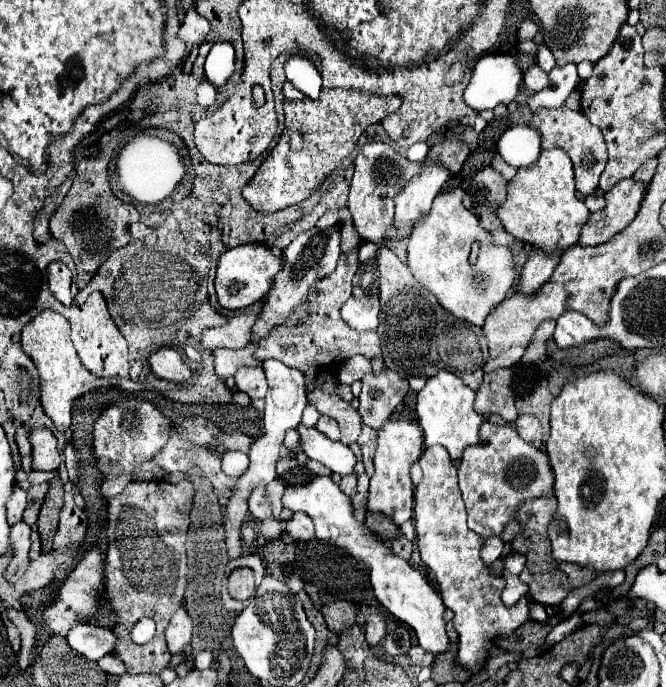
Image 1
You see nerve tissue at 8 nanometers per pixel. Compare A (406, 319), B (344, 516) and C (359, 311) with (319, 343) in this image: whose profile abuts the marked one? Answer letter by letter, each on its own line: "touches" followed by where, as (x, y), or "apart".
A: touches (379, 342)
B: apart
C: touches (347, 323)

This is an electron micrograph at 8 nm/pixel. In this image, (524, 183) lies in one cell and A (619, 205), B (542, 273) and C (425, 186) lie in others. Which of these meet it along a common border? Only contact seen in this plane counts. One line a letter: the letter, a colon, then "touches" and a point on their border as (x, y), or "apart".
A: touches (582, 228)
B: touches (545, 251)
C: apart

